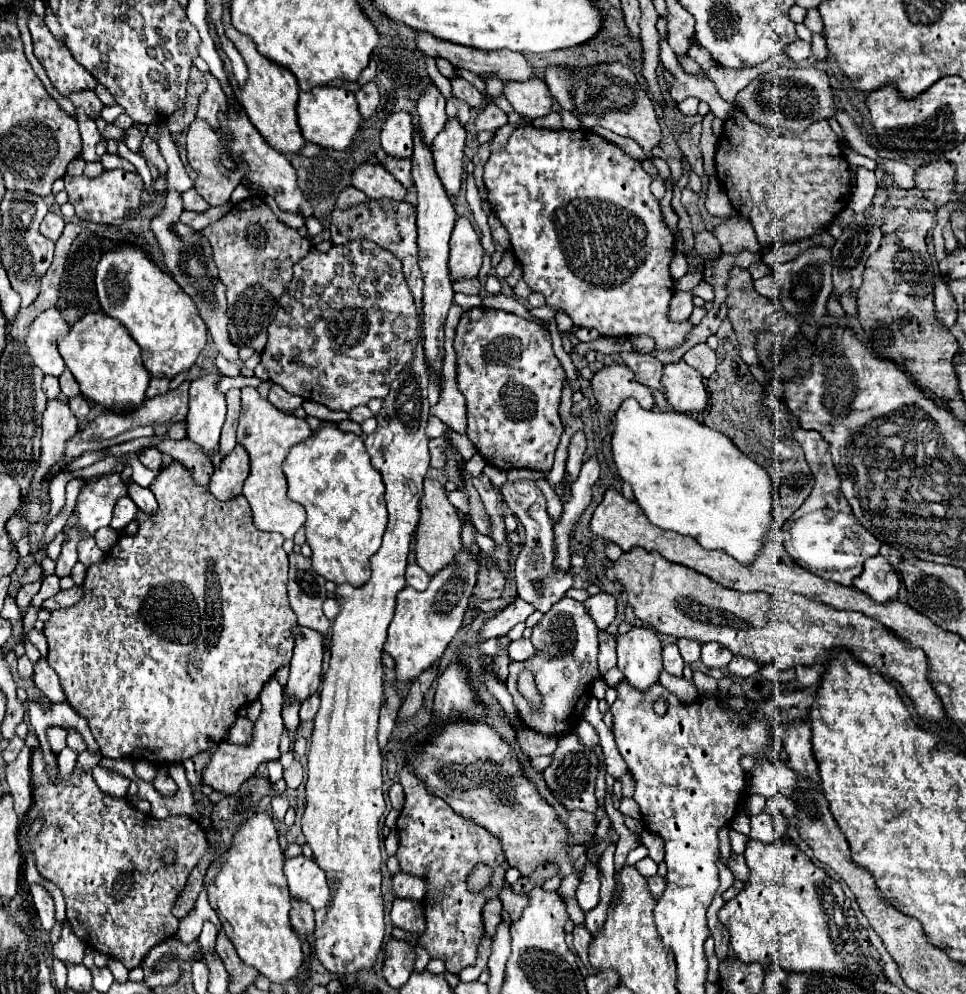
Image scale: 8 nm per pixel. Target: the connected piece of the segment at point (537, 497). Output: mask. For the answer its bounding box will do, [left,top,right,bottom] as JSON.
[501,480,573,612]

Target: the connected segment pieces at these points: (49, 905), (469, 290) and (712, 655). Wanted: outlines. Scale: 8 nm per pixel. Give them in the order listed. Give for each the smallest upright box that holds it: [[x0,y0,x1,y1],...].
[[31,884,57,930],[453,278,481,294],[701,642,733,668]]

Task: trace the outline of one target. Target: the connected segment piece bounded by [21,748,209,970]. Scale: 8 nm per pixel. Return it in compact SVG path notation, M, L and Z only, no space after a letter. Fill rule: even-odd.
M41 748L33 750L31 756L31 780L35 802L21 826L21 850L27 846L25 834L29 830L29 822L37 816L43 816L45 826L33 840L31 850L41 876L61 888L67 904L67 922L71 924L73 932L101 954L123 962L125 968L137 968L153 946L177 934L179 918L173 916L173 906L185 888L191 870L209 850L207 830L191 816L169 816L165 820L157 820L151 814L143 814L135 810L125 798L101 792L95 780L91 780L91 772L81 772L79 768L75 768L69 782L51 782L45 772ZM165 850L175 852L173 864L163 862Z

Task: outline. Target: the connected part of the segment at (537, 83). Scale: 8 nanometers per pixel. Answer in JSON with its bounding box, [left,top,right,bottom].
[503,78,553,120]

